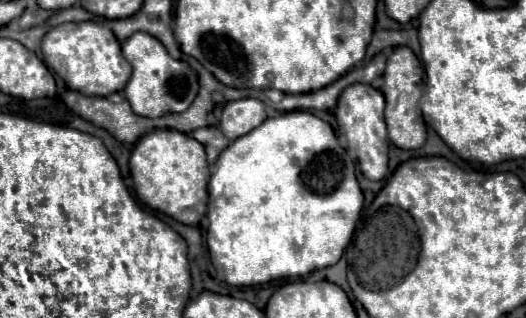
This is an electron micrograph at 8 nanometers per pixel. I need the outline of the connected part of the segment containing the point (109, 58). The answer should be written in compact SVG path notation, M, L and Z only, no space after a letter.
M61 23L45 33L41 41L41 51L47 67L51 67L67 85L83 95L107 97L111 93L123 91L131 75L131 65L123 59L119 41L113 31L95 23Z

